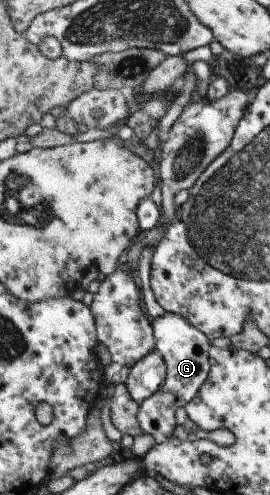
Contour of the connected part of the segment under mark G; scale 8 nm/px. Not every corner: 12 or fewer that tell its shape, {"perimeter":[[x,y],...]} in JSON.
{"perimeter":[[184,317],[150,326],[166,376],[138,405],[158,444],[207,381],[210,341]]}

